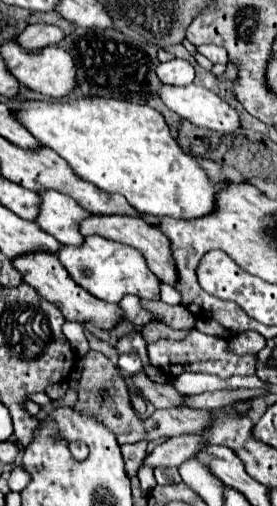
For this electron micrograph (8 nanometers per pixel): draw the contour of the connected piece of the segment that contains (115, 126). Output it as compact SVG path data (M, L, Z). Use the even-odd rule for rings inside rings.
M76 98L70 102L22 100L20 104L22 110L16 112L16 118L30 130L30 134L34 134L34 138L40 138L42 146L58 152L80 178L92 182L104 192L122 194L138 212L192 220L216 210L214 182L210 182L206 170L198 164L198 160L178 146L162 114L158 114L154 108L118 98Z

